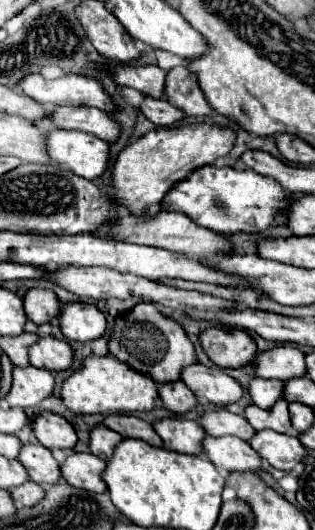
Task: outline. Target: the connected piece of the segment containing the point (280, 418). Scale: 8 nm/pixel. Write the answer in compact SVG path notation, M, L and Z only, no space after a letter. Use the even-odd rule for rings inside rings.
M278 399L272 409L260 409L256 405L248 405L244 415L256 431L272 429L278 433L294 433L290 413L288 413L288 403L284 399Z

